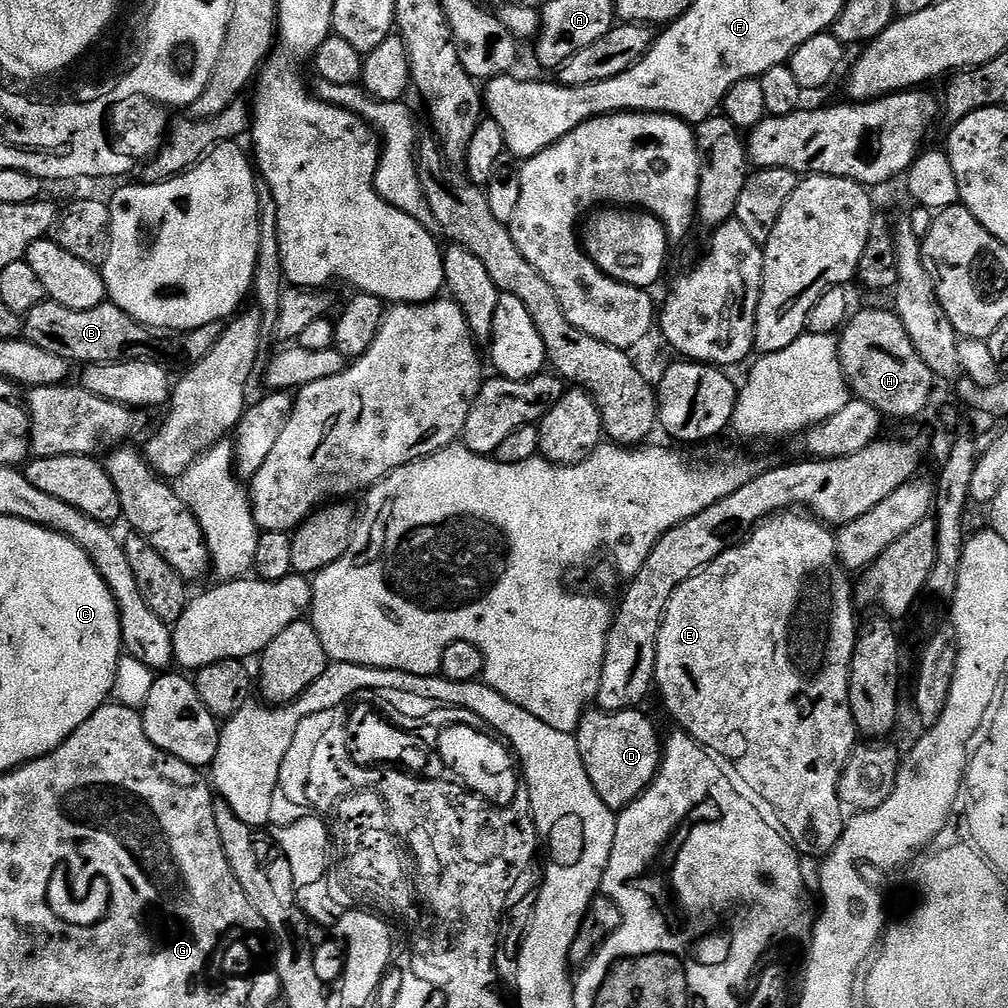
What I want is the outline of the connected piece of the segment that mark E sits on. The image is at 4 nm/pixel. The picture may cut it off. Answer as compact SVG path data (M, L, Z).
M792 510L779 513L756 525L743 540L733 544L714 562L695 572L689 580L682 582L682 586L674 590L674 594L670 594L670 602L664 607L664 617L656 639L654 684L658 692L660 688L660 696L664 699L669 714L680 723L677 725L683 731L703 748L707 748L713 757L732 763L731 771L735 779L749 793L752 791L761 796L776 811L775 821L792 847L804 858L808 856L823 858L832 852L842 838L842 830L846 823L846 812L840 799L840 775L858 744L858 733L850 714L848 697L850 666L858 635L857 605L854 603L854 584L853 581L848 581L847 575L849 576L849 573L840 563L836 553L836 538L831 527L825 526L808 514L797 514Z

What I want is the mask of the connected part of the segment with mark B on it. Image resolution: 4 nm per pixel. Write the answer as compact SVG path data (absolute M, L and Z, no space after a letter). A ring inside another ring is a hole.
M45 298L38 306L34 306L34 310L23 313L22 319L23 339L34 346L42 346L42 350L50 350L50 354L58 354L58 358L73 365L80 364L79 366L117 364L140 357L155 360L157 364L169 364L173 369L176 367L187 370L202 362L202 358L210 354L210 350L224 333L224 324L217 322L201 328L191 328L189 332L169 335L167 331L152 328L149 324L137 324L134 318L130 318L130 314L126 314L126 310L111 302L94 306L94 310L70 310L70 306L62 306Z

